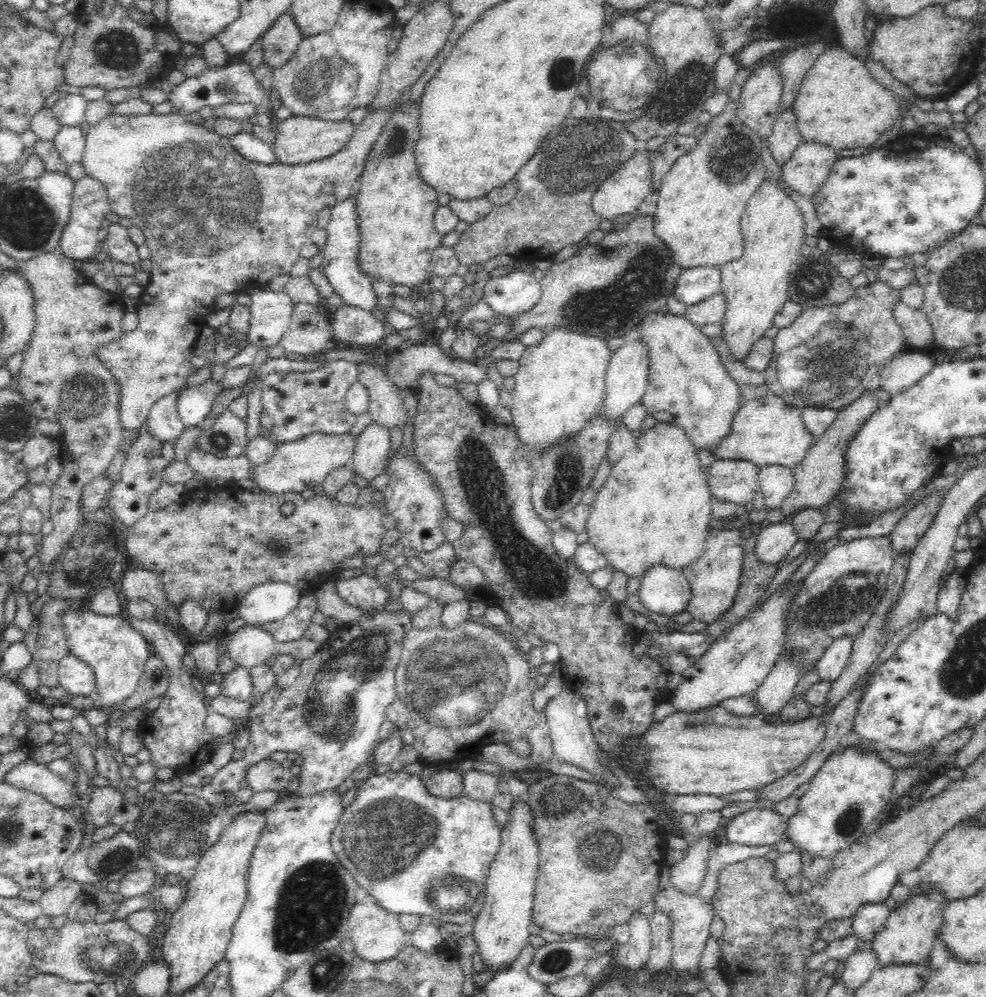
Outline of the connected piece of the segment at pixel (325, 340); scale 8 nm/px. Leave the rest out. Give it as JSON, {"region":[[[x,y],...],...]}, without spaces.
{"region":[[[296,302],[289,329],[277,343],[286,353],[315,357],[331,347],[332,340],[330,323],[322,315],[322,307]]]}

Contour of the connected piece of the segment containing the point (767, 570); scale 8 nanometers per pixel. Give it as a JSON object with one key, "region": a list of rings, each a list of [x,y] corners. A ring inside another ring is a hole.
{"region":[[[755,551],[743,554],[742,574],[738,592],[728,612],[724,612],[718,620],[708,624],[703,630],[705,640],[712,640],[722,636],[723,632],[729,631],[734,625],[743,619],[756,606],[756,603],[772,582],[772,578],[778,570],[778,565],[764,564]]]}

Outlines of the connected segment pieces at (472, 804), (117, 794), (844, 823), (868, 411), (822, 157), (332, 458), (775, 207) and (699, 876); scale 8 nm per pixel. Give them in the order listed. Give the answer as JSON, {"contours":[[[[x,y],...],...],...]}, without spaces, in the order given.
{"contours":[[[[390,770],[385,774],[376,773],[374,776],[370,775],[369,778],[358,783],[356,799],[344,809],[332,833],[332,851],[334,851],[334,855],[337,858],[340,858],[340,865],[344,865],[346,871],[352,874],[352,877],[356,880],[356,883],[366,890],[376,900],[376,903],[387,912],[398,916],[414,914],[422,919],[440,919],[444,924],[456,922],[458,925],[463,925],[473,922],[478,917],[480,910],[483,910],[481,904],[485,899],[484,892],[487,877],[490,864],[494,862],[498,847],[500,847],[502,826],[496,823],[496,819],[493,817],[491,809],[493,804],[491,802],[477,801],[462,794],[452,798],[438,798],[437,796],[432,796],[426,790],[426,785],[423,782],[418,775],[410,775],[406,771]]],[[[95,787],[91,794],[88,810],[93,824],[98,827],[106,826],[110,819],[121,809],[123,793],[114,787]]],[[[855,743],[840,746],[830,755],[817,773],[809,781],[809,788],[802,797],[788,796],[774,804],[774,808],[786,820],[786,841],[794,843],[796,851],[800,854],[808,853],[812,857],[834,857],[840,850],[855,844],[867,826],[876,818],[880,812],[885,811],[886,802],[890,798],[893,788],[892,768],[884,758],[874,750],[859,750]]],[[[871,390],[865,391],[855,402],[839,410],[833,424],[816,438],[813,446],[806,452],[804,460],[793,468],[795,485],[792,492],[782,504],[782,513],[786,517],[784,522],[791,523],[796,512],[800,510],[825,509],[835,498],[836,492],[840,490],[840,484],[846,476],[846,451],[855,435],[862,429],[868,418],[872,417],[881,406],[878,398]]],[[[802,141],[793,150],[788,162],[781,166],[783,181],[798,194],[808,194],[813,198],[815,192],[826,182],[837,158],[837,150],[826,144]]],[[[314,433],[294,442],[280,443],[268,462],[252,466],[252,478],[248,484],[259,486],[262,491],[270,494],[301,493],[305,489],[321,486],[324,478],[332,470],[349,465],[356,444],[357,438],[351,433],[340,435]]],[[[764,179],[756,194],[748,200],[742,213],[740,231],[744,248],[740,258],[720,266],[721,291],[726,299],[726,312],[720,338],[726,341],[736,362],[743,362],[756,339],[771,327],[773,316],[789,299],[788,285],[791,270],[801,257],[804,233],[804,216],[798,205],[777,182]]],[[[705,834],[690,847],[680,862],[670,865],[670,884],[688,895],[695,895],[701,888],[708,870],[708,860],[712,856],[712,837]]]]}

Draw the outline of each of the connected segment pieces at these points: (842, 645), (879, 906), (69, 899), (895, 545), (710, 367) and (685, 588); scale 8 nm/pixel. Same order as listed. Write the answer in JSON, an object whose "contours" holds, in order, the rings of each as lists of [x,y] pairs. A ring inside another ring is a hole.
{"contours":[[[[840,635],[828,646],[816,664],[820,680],[834,682],[846,668],[852,653],[853,635]]],[[[885,901],[860,906],[852,917],[853,934],[857,936],[858,940],[863,940],[869,944],[876,936],[876,932],[884,926],[890,912],[890,906],[885,904]]],[[[63,877],[55,886],[46,889],[40,898],[42,915],[51,919],[66,915],[72,902],[82,894],[81,888],[82,884]]],[[[932,493],[927,497],[909,510],[889,534],[894,556],[900,553],[911,554],[918,541],[924,536],[925,530],[928,530],[934,521],[943,498],[938,493]]],[[[652,312],[640,320],[640,326],[632,335],[640,337],[640,341],[648,347],[649,374],[646,393],[641,403],[646,407],[646,413],[660,422],[676,424],[684,430],[688,441],[694,449],[714,453],[720,442],[731,434],[732,420],[744,404],[739,385],[729,376],[718,351],[711,338],[704,335],[699,327],[685,316],[673,315],[670,312]]],[[[654,565],[643,572],[637,594],[651,613],[671,616],[685,610],[691,588],[680,569]]]]}

